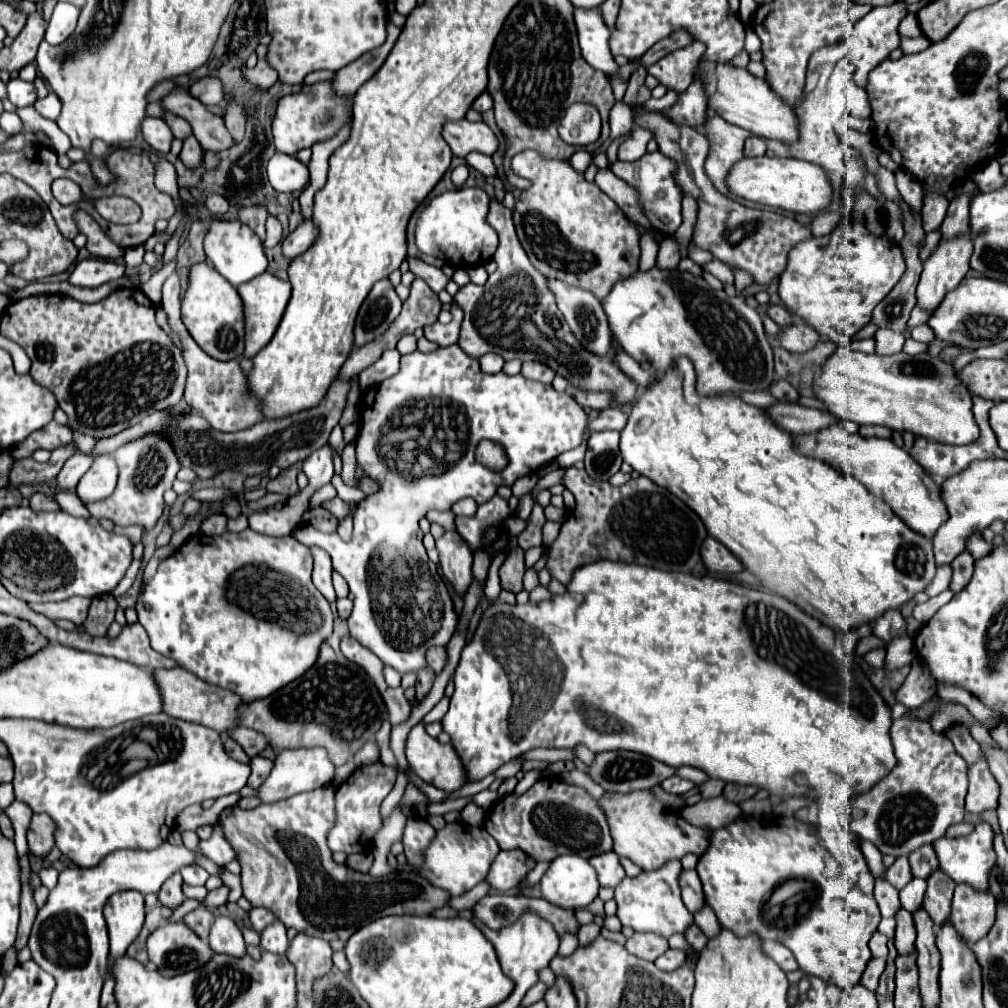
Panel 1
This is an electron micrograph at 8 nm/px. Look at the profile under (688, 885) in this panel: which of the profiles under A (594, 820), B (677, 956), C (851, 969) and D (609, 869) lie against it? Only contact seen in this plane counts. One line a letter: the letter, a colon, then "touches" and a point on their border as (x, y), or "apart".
A: apart
B: apart
C: touches (701, 885)
D: apart

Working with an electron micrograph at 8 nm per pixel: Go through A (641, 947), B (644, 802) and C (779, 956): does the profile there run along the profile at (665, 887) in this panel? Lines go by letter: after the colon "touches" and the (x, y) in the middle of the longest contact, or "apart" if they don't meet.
A: touches (652, 932)
B: touches (661, 865)
C: apart

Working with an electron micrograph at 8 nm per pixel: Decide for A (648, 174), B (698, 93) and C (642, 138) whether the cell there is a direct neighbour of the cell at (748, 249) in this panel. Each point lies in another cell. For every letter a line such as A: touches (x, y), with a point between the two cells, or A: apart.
A: touches (673, 171)
B: touches (676, 122)
C: touches (645, 130)

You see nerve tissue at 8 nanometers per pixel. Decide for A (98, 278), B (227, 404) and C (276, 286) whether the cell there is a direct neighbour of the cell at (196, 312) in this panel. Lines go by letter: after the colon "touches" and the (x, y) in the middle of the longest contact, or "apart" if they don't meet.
A: apart
B: touches (196, 342)
C: touches (243, 319)

